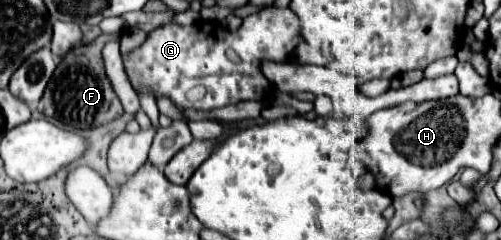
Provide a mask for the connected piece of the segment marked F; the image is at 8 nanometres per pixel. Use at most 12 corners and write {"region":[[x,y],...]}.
{"region":[[120,33],[60,59],[38,111],[52,123],[98,127],[122,111],[102,49]]}

